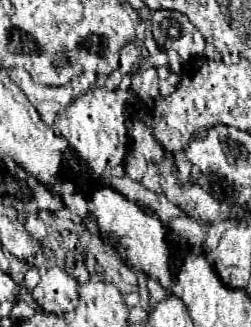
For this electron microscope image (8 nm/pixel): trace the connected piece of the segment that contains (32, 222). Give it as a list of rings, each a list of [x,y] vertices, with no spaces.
[[[27,216],[27,220],[25,220],[25,230],[27,230],[33,238],[37,238],[37,240],[45,238],[45,224],[43,224],[37,216]]]

